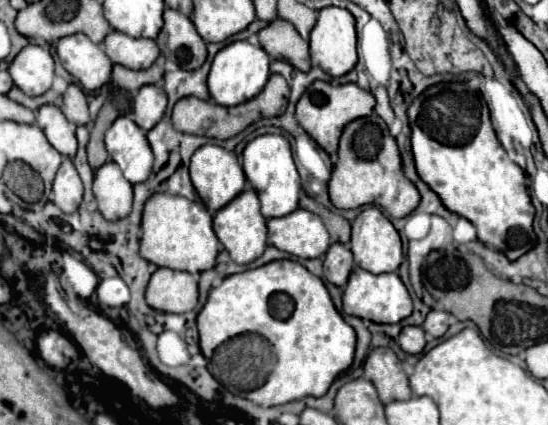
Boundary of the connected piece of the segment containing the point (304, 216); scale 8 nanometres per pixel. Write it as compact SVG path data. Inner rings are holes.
M297 208L295 212L271 218L267 222L269 244L297 258L317 258L329 248L329 232L313 212Z

